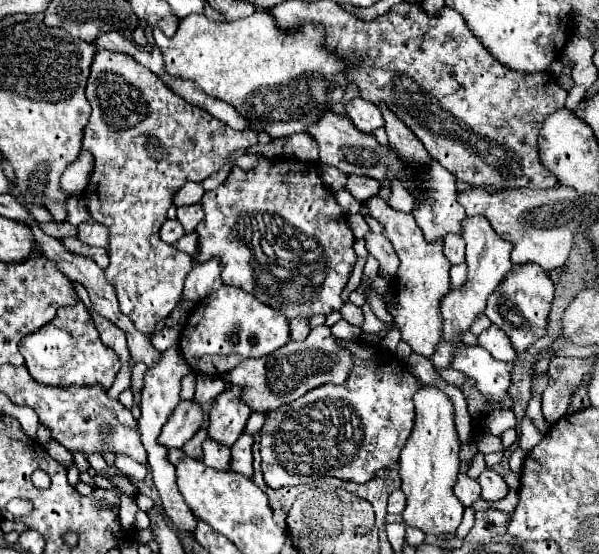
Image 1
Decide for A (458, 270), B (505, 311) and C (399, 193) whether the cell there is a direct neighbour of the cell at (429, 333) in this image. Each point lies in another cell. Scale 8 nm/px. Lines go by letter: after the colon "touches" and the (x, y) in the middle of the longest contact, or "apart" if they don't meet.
A: touches (449, 277)
B: apart
C: touches (397, 209)

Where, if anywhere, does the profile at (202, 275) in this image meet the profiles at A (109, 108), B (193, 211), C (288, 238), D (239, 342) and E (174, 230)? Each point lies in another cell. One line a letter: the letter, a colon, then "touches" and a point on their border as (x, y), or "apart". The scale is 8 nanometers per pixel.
A: touches (184, 281)
B: apart
C: touches (218, 264)
D: touches (210, 293)
E: apart

